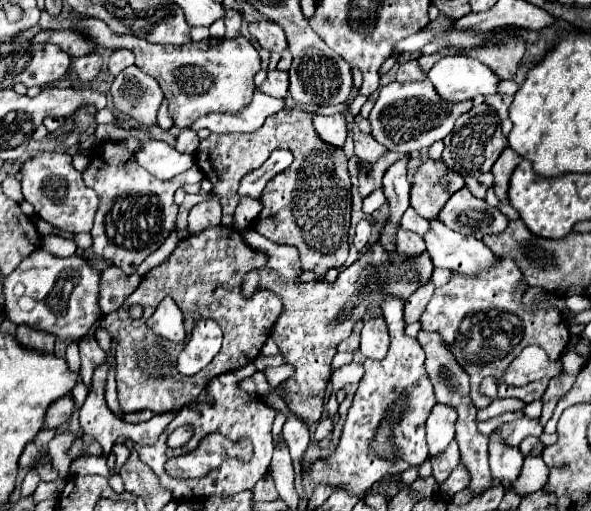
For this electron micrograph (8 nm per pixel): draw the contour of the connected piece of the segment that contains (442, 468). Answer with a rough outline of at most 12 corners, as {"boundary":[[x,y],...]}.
{"boundary":[[457,441],[431,457],[433,477],[441,485],[459,463]]}

